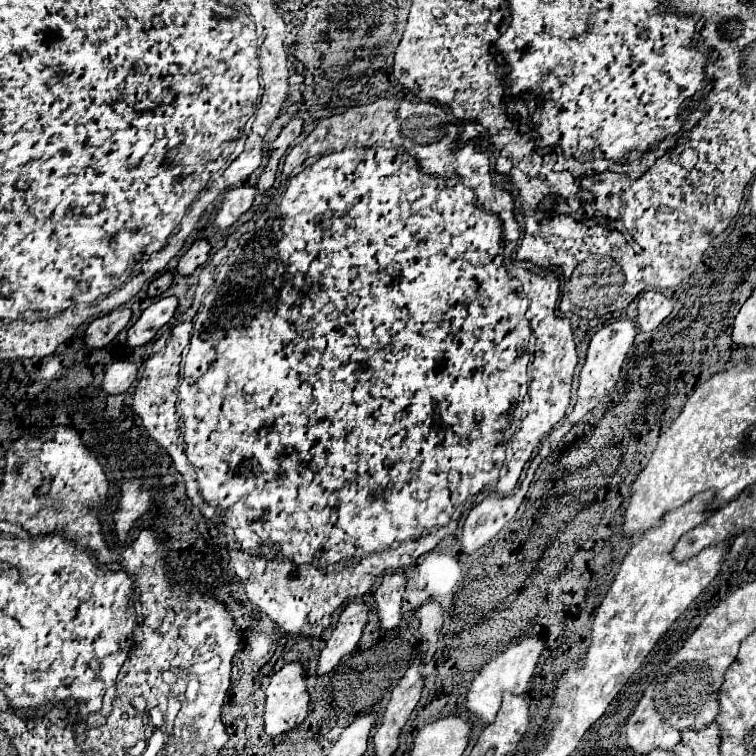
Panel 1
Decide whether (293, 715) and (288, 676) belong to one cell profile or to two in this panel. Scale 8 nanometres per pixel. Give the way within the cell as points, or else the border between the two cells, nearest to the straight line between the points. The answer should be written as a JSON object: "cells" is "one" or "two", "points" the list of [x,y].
{"cells":"one","points":[[291,695]]}

